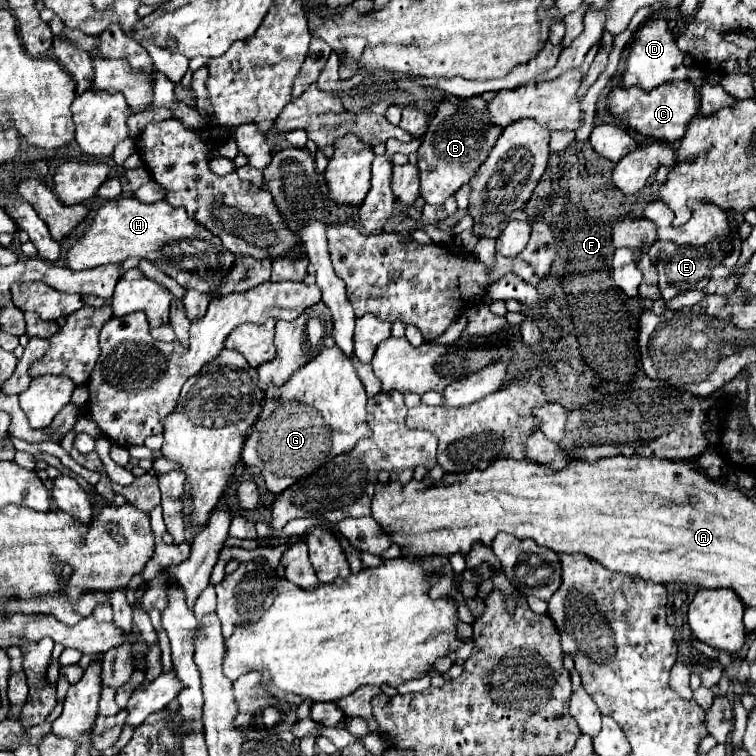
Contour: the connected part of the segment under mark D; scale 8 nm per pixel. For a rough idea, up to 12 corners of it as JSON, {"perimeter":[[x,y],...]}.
{"perimeter":[[664,19],[636,33],[626,87],[652,91],[668,81],[702,79],[684,65]]}

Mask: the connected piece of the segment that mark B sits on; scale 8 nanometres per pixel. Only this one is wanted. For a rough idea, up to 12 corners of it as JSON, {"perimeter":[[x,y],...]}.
{"perimeter":[[444,101],[418,147],[420,195],[444,203],[486,161],[500,125]]}

